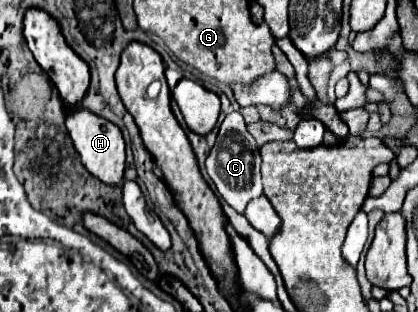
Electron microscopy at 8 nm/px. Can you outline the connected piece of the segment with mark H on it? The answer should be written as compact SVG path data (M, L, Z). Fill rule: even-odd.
M72 107L66 113L66 127L74 141L76 151L80 153L84 167L92 175L96 175L100 181L104 181L108 185L120 185L122 175L124 175L124 161L126 161L126 155L124 155L126 145L124 145L120 127L116 127L108 119L92 113L90 109L84 109L84 107Z

